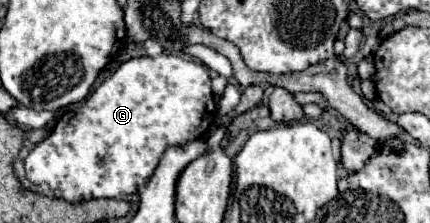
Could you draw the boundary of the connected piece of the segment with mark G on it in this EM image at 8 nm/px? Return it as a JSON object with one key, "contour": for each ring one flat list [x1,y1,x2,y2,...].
{"contour":[[149,54,145,58,131,58,123,62,117,72,101,82,81,106,65,112,47,140,39,142,25,158,25,172,31,184,47,186,55,198,67,202,83,202,93,198,119,198,135,194,145,186,167,146,183,144,201,138,217,112,209,72,205,66,195,64,177,54]]}

